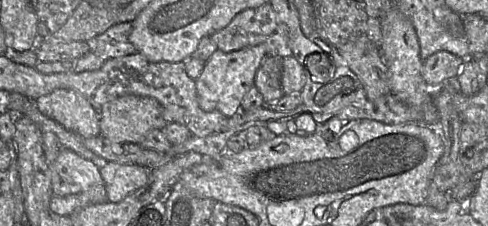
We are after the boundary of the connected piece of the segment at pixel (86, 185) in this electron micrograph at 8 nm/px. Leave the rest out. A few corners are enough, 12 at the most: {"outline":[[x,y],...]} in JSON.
{"outline":[[61,148],[50,165],[52,193],[85,192],[107,202],[100,167]]}

